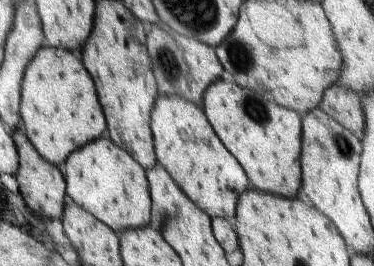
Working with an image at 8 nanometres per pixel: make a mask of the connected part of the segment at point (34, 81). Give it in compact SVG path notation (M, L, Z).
M44 45L31 59L21 83L21 125L35 150L55 166L77 148L97 140L107 128L95 82L78 51Z

